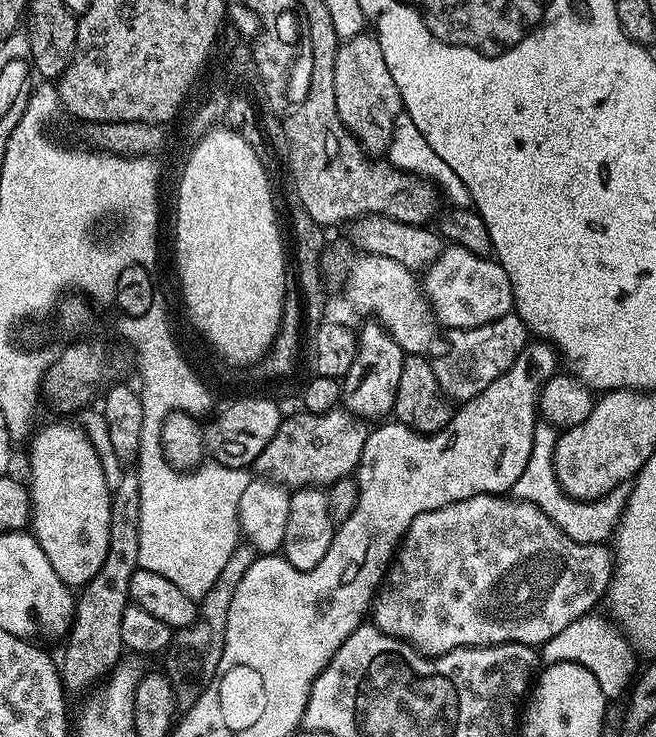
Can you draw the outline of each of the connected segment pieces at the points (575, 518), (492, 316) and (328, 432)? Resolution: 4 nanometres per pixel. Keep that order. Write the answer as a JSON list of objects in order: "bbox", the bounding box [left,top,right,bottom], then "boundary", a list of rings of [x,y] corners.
[{"bbox":[511,422,617,544],"boundary":[[[543,422],[537,423],[534,430],[534,446],[530,454],[530,462],[526,462],[526,470],[522,470],[522,478],[514,482],[511,495],[518,500],[525,500],[542,510],[546,518],[554,522],[570,538],[579,544],[604,544],[608,540],[604,535],[604,516],[617,516],[616,512],[604,512],[604,500],[575,500],[560,488],[554,470],[554,450],[556,449],[557,429]]]},{"bbox":[422,247,513,330],"boundary":[[[445,247],[423,273],[422,291],[436,315],[437,325],[445,324],[448,330],[486,326],[486,322],[494,322],[513,311],[512,287],[506,270],[495,259],[470,254],[465,248]]]},{"bbox":[254,406,370,490],"boundary":[[[342,406],[331,408],[330,411],[322,414],[297,410],[289,420],[287,417],[286,432],[287,428],[288,436],[276,435],[266,446],[266,450],[262,450],[262,454],[258,454],[254,472],[256,471],[257,477],[270,479],[276,484],[283,484],[289,490],[327,486],[333,484],[338,478],[352,476],[360,464],[362,450],[366,446],[366,438],[370,431],[369,425],[365,421],[361,420],[359,416],[355,416],[353,412],[347,412]]]}]

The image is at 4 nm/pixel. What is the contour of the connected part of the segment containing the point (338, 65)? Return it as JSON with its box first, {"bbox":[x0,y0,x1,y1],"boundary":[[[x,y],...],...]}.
{"bbox":[334,34,402,158],"boundary":[[[361,34],[343,41],[334,58],[334,102],[338,118],[348,133],[364,147],[372,158],[387,153],[392,142],[396,119],[402,114],[400,91],[394,86],[394,77],[382,58],[382,46],[375,35]]]}

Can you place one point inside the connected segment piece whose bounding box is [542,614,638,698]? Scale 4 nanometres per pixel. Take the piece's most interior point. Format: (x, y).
(593, 641)

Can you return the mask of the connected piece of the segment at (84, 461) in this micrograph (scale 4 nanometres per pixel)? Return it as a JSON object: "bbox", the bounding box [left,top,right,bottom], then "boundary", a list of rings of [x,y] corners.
{"bbox":[26,424,112,590],"boundary":[[[48,424],[31,433],[32,445],[28,448],[28,472],[32,477],[26,480],[28,498],[32,505],[30,531],[35,536],[42,554],[50,558],[54,574],[62,578],[69,589],[80,590],[102,567],[105,561],[110,539],[110,512],[112,489],[106,482],[102,462],[88,439],[83,427],[75,428],[72,424]]]}

